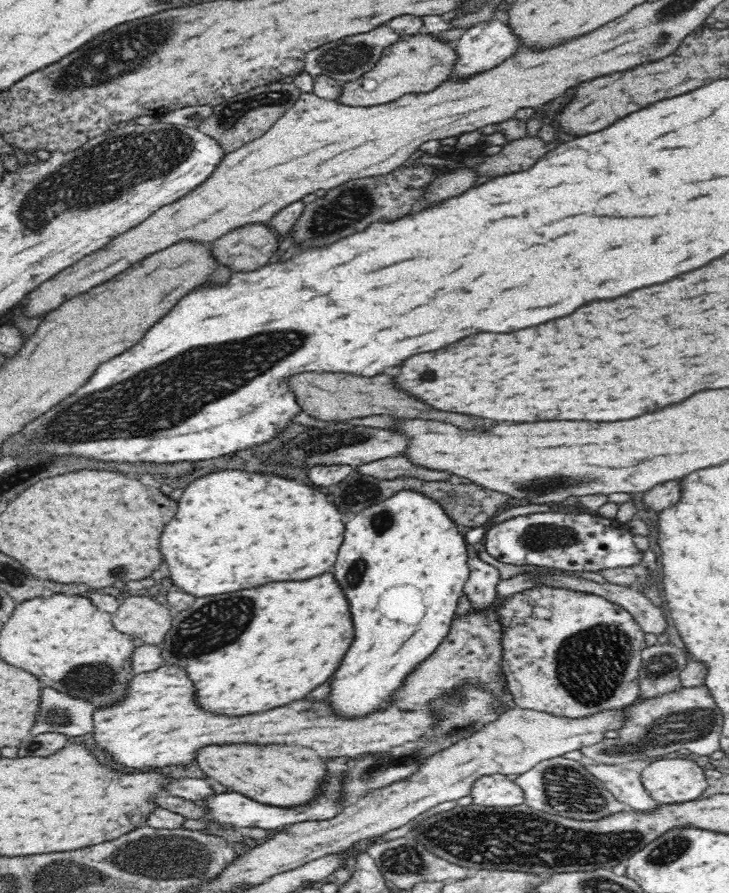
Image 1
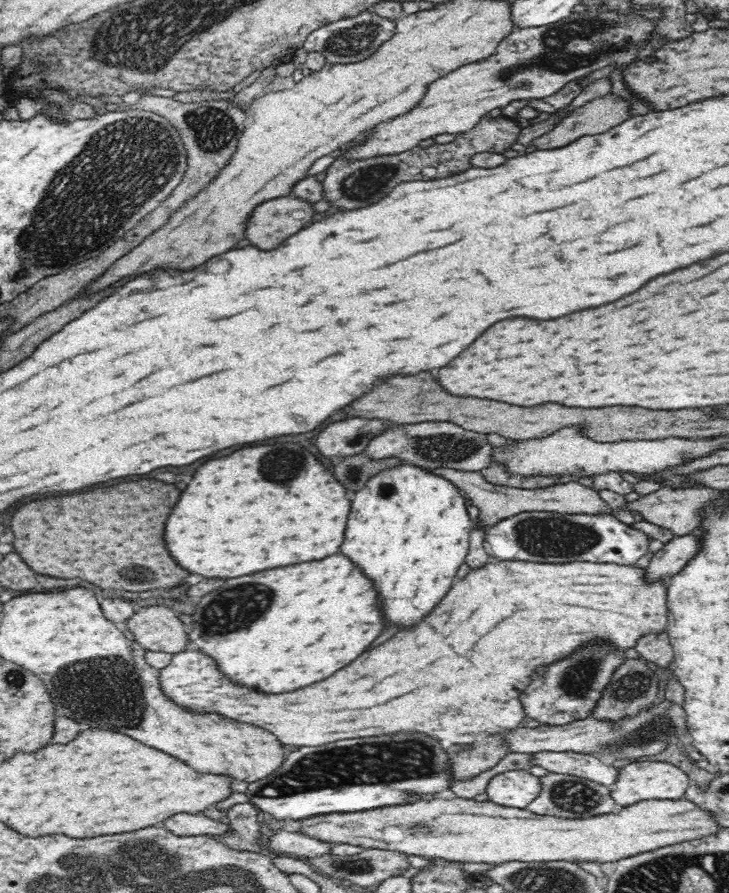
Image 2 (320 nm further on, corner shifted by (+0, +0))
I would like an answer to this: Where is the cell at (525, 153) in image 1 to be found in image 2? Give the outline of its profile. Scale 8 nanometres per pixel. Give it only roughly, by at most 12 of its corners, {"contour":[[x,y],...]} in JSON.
{"contour":[[611,92],[572,109],[536,150],[562,148],[586,134],[608,132],[632,116]]}

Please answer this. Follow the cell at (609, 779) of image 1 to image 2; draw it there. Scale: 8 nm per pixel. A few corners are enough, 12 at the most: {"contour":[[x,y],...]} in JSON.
{"contour":[[538,752],[531,766],[609,787],[619,771],[576,752]]}

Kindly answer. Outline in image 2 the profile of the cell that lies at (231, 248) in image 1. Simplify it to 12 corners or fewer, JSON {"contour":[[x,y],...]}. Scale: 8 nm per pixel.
{"contour":[[282,196],[246,224],[250,244],[270,250],[314,218],[310,202]]}

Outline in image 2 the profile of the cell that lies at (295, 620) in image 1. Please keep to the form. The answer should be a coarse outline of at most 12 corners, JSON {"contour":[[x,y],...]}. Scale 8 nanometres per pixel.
{"contour":[[340,552],[226,580],[189,642],[272,694],[386,628]]}

